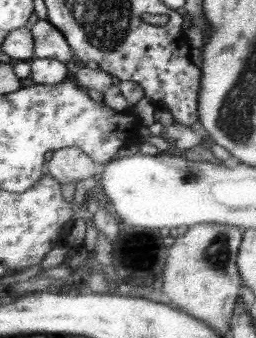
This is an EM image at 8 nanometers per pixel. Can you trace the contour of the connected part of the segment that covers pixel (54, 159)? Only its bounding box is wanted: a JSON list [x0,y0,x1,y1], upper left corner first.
[46,148,100,184]

